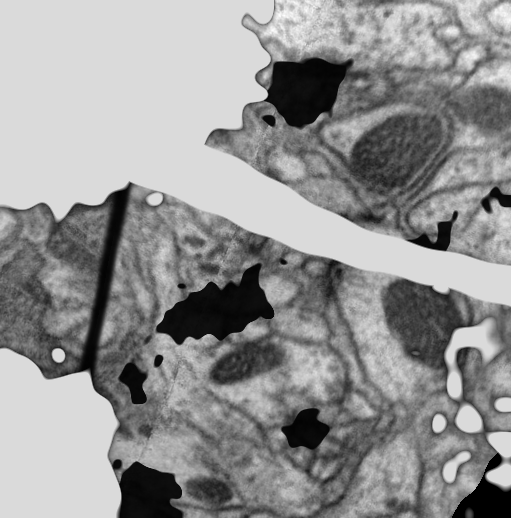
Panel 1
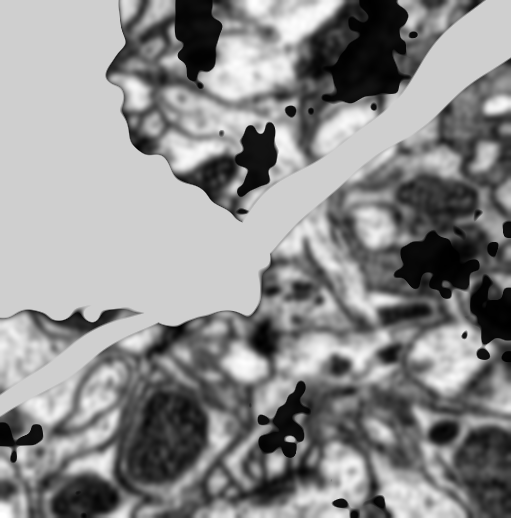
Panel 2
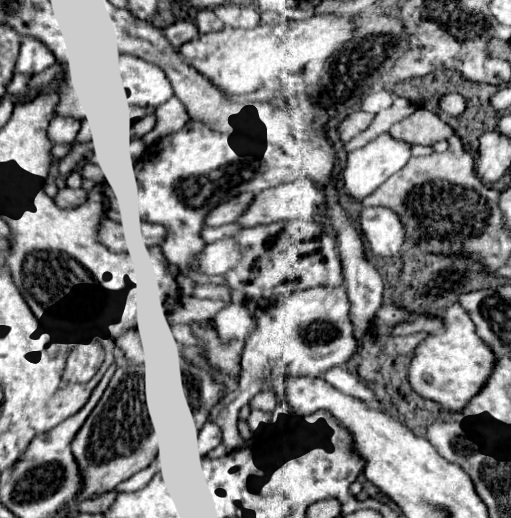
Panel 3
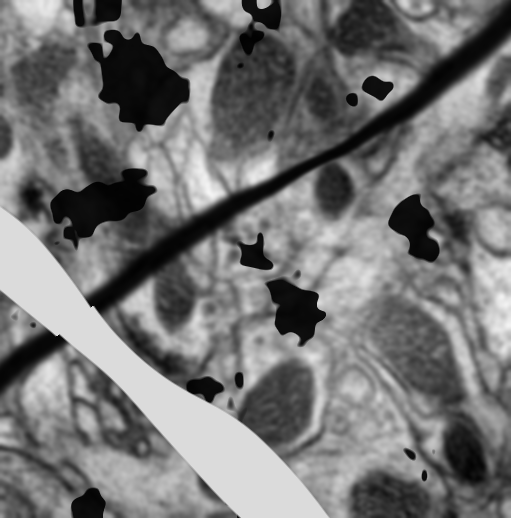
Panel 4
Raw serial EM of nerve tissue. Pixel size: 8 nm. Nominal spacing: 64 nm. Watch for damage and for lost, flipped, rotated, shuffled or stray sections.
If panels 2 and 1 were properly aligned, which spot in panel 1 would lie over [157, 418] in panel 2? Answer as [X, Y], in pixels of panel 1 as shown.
[399, 166]

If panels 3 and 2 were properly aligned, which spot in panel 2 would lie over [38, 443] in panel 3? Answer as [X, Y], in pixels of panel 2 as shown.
[69, 461]

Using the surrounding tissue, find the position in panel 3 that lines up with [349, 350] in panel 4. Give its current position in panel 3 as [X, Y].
[113, 355]

